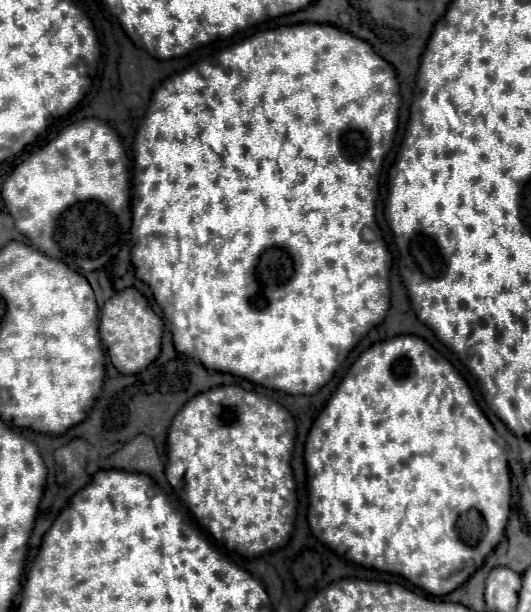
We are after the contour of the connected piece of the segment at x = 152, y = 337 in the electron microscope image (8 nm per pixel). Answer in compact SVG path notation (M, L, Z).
M125 288L105 302L101 310L99 334L113 366L121 374L137 374L145 370L161 350L163 320L151 310L147 298L137 288Z

